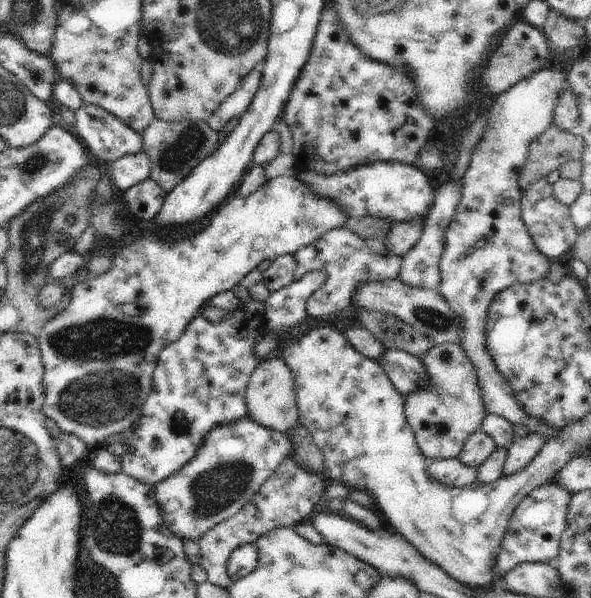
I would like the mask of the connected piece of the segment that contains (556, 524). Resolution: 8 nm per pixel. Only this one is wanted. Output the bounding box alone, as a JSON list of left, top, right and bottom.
[493,482,572,578]

